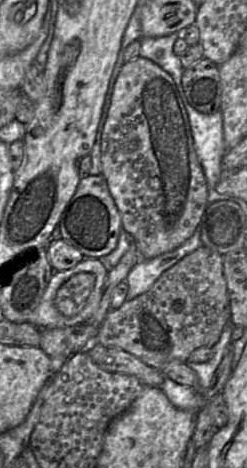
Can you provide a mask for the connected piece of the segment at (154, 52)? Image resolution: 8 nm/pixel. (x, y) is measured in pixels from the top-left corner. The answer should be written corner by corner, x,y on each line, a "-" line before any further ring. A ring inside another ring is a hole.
177,32
160,37
142,37
140,41
139,56
148,58
168,72
173,78
177,90
182,94
181,100
188,103
181,85
184,68
179,56
174,54
173,46
176,39
180,37

